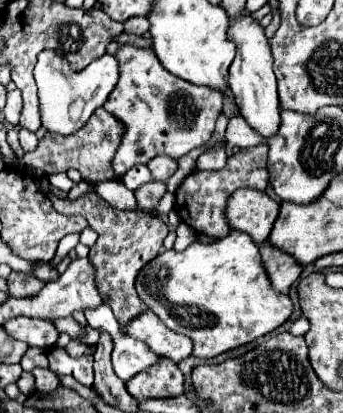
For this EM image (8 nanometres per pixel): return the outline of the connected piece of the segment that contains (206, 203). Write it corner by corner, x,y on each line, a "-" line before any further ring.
256,145
256,147
248,147
248,149
240,149
236,155
228,157
228,163
222,171
194,171
190,173
182,185
176,191
176,203
174,209
180,215
180,219
192,227
196,233
202,233
206,237
212,239
222,239
226,237
226,217
224,217
224,207
226,207
226,199
242,187
250,187
250,189
258,189
258,191
266,191
268,187
268,169
266,169
266,157
268,157
268,145

